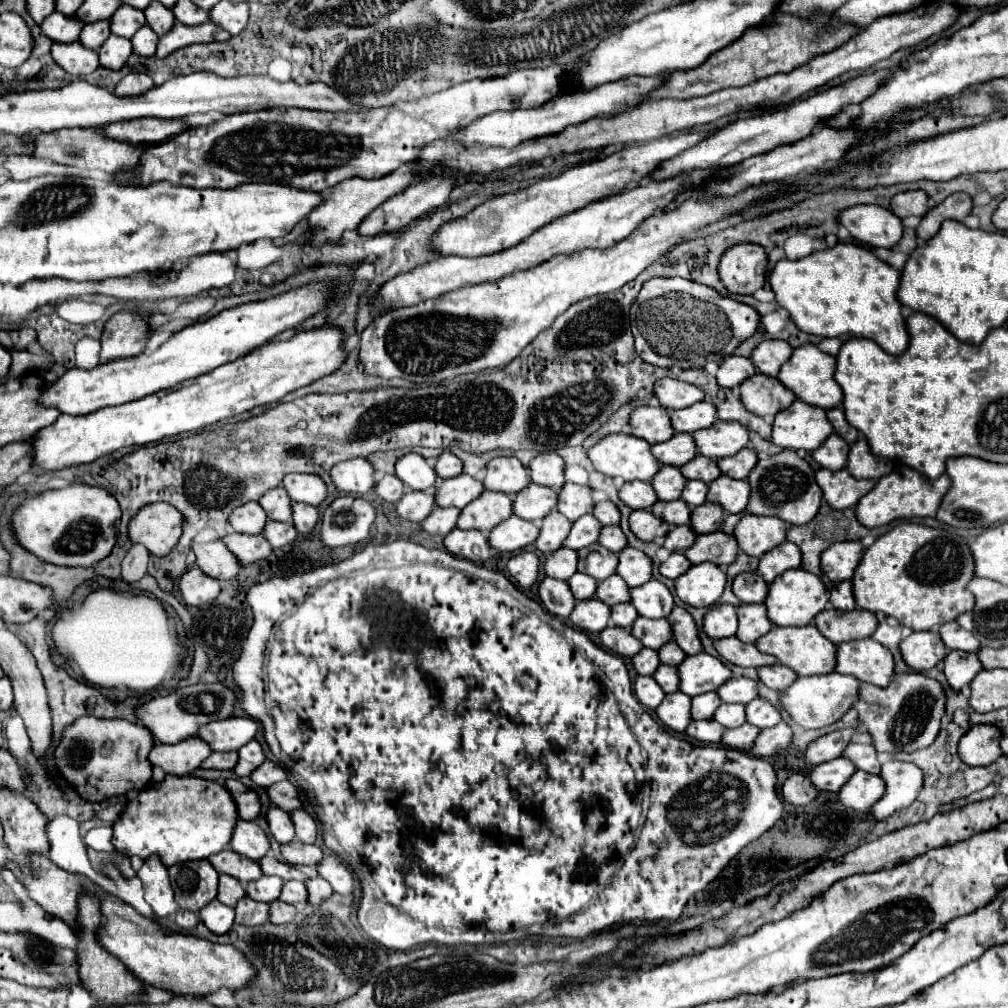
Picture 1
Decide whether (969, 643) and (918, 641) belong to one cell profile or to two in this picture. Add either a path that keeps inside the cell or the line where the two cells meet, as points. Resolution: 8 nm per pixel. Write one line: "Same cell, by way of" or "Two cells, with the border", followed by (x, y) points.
Two cells, with the border (937, 630), (940, 634), (940, 639), (943, 640), (943, 644), (945, 645), (946, 651), (948, 651)

